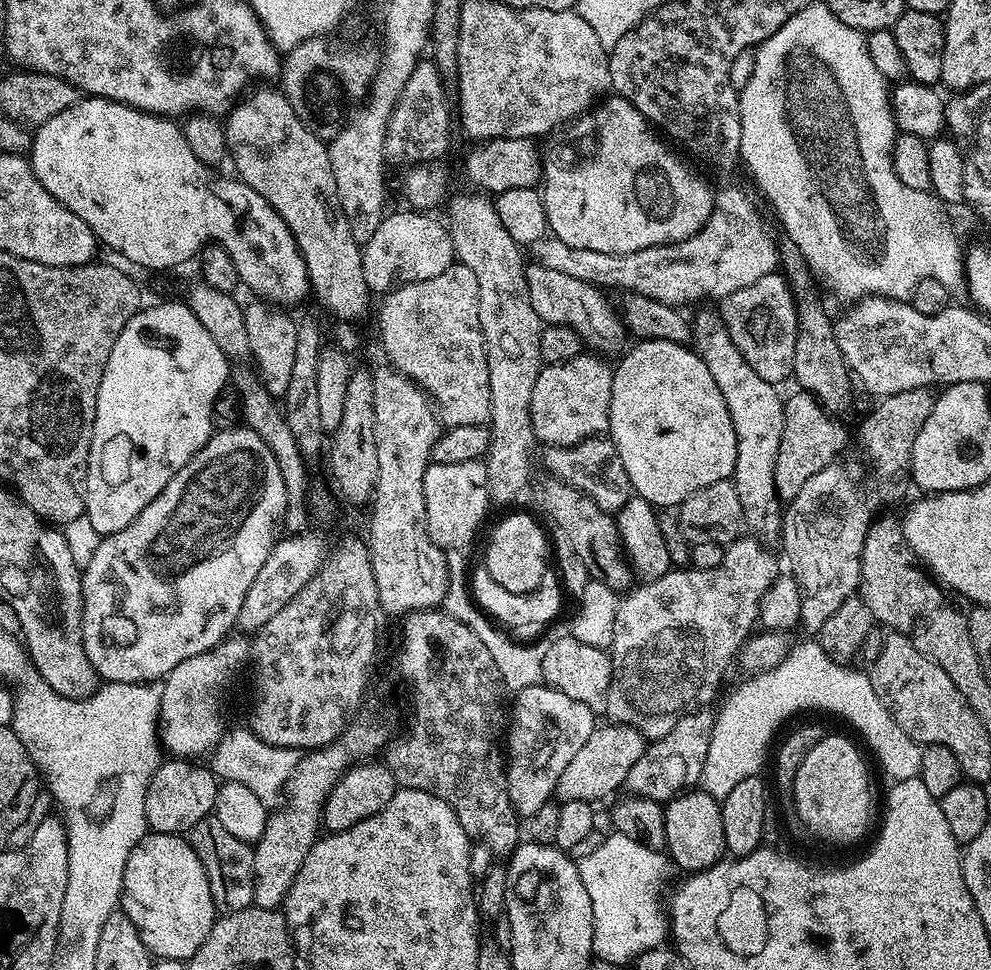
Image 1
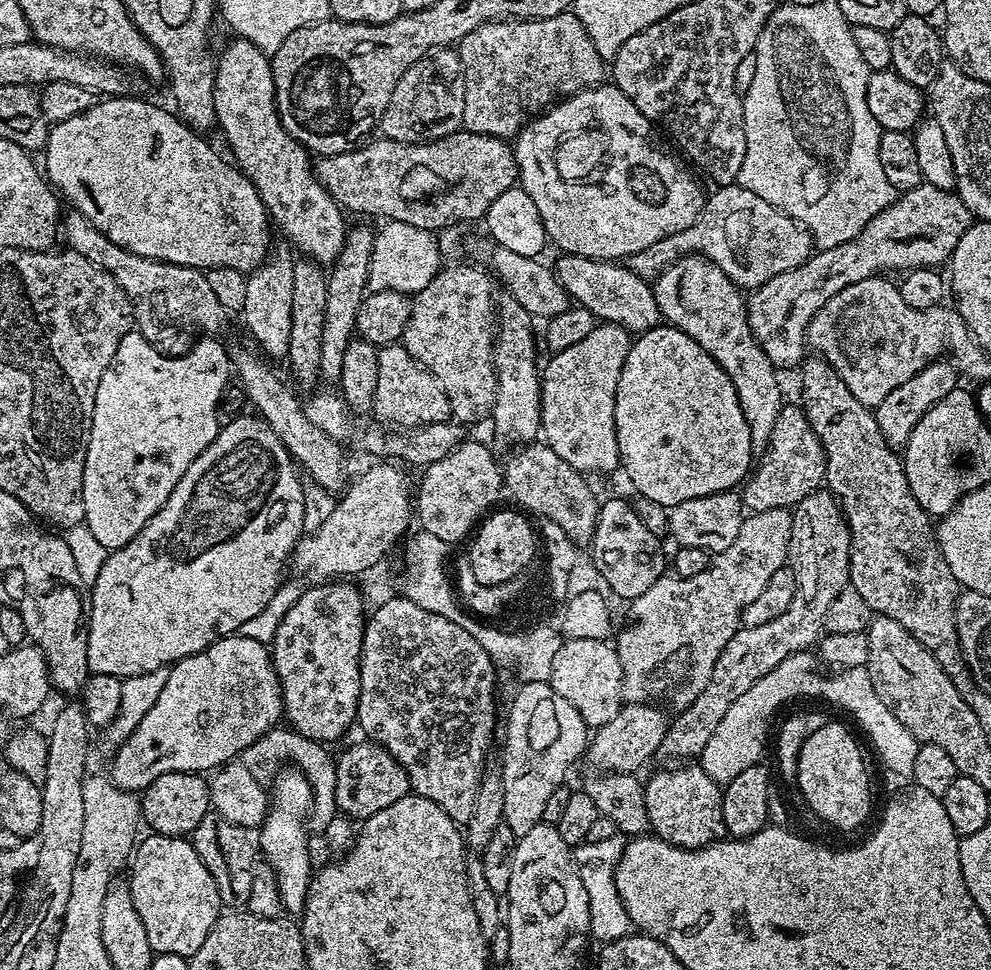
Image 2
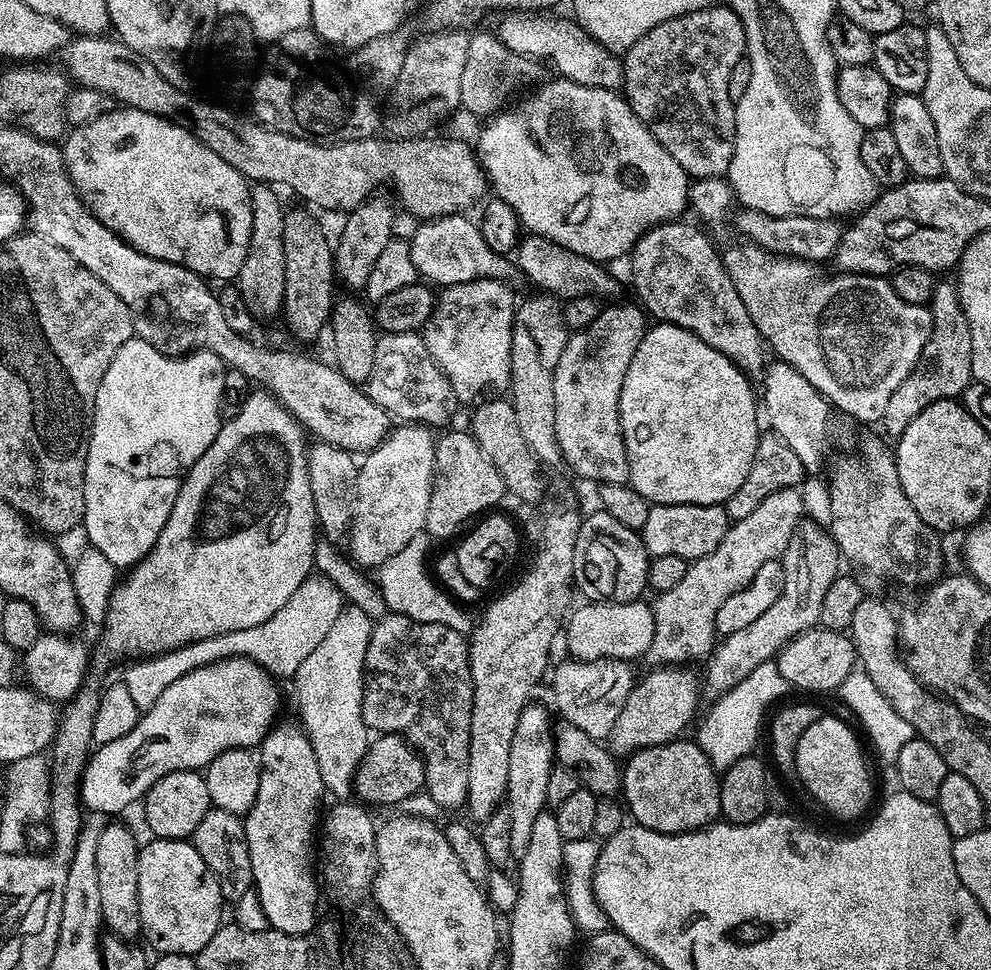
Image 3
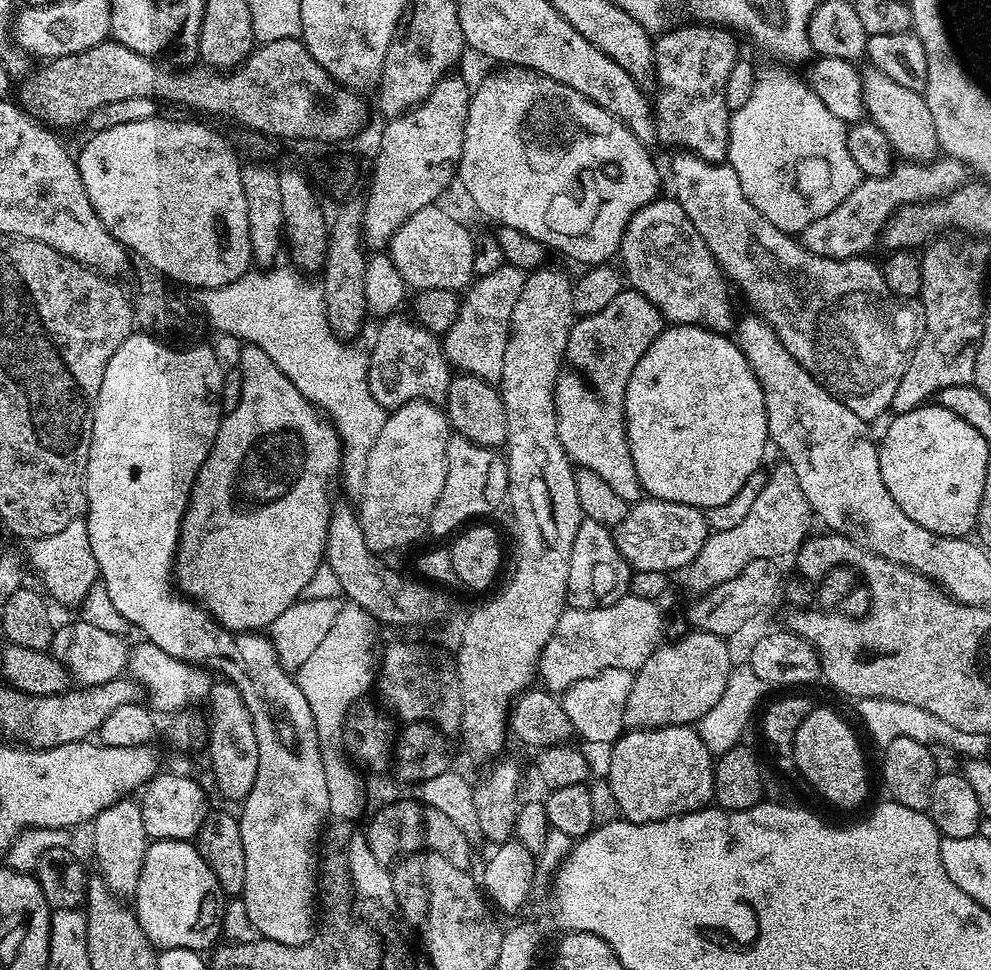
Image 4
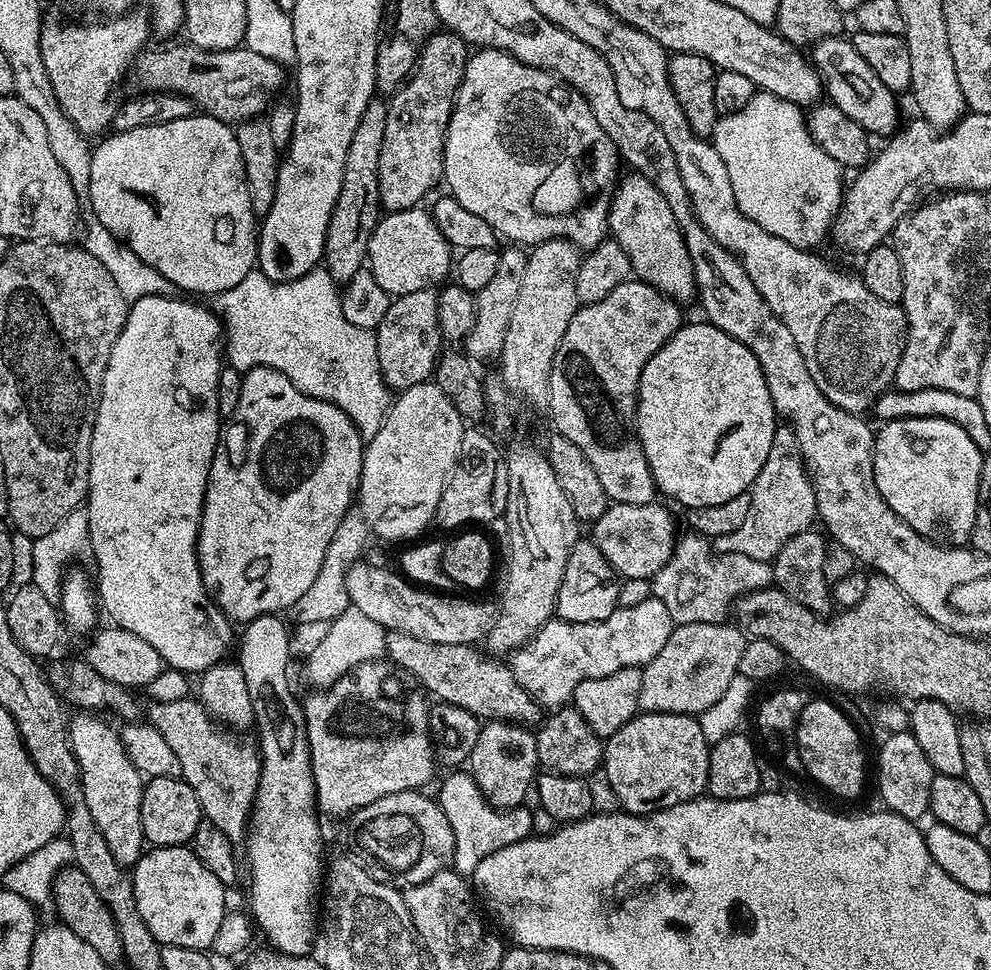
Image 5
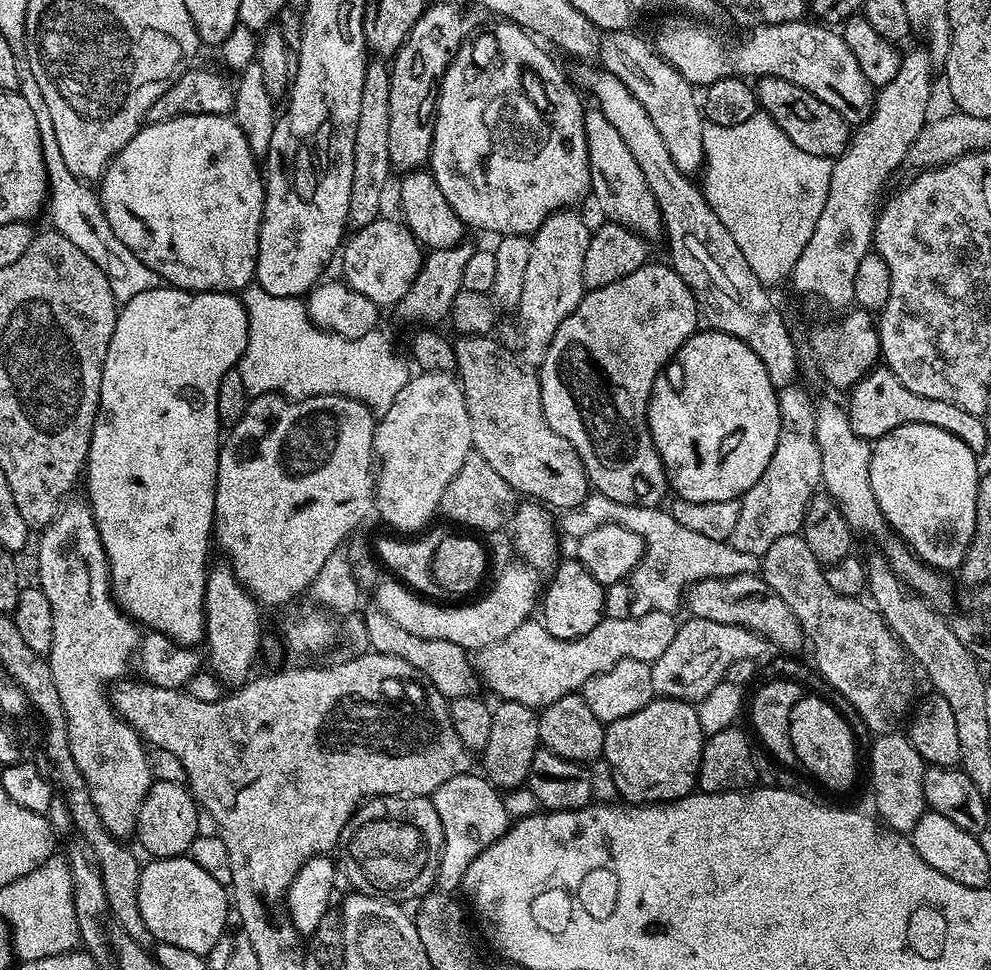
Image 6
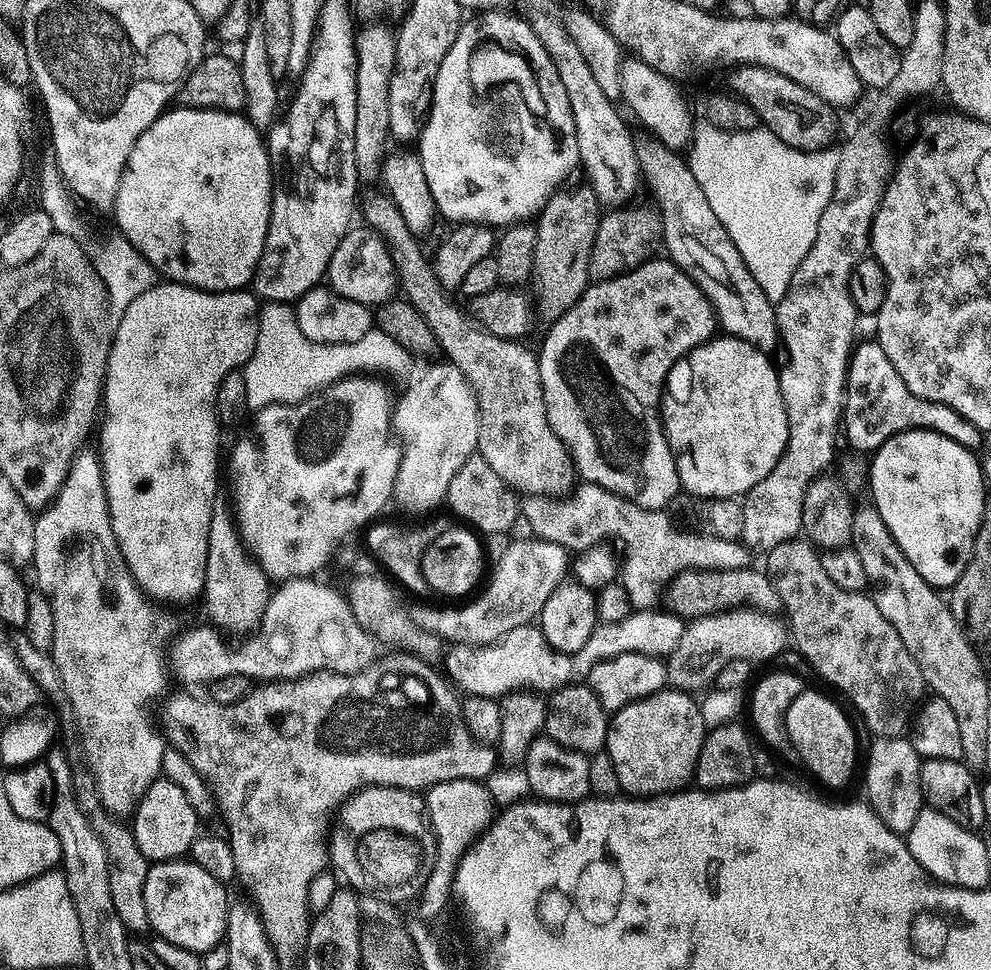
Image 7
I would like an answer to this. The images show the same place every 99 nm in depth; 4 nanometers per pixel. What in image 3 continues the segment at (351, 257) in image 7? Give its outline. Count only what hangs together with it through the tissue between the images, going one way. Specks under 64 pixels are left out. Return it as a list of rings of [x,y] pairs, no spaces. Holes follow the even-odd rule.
[[[467,215],[439,216],[436,220],[417,223],[416,233],[410,236],[408,249],[417,273],[433,285],[447,286],[475,280],[511,281],[514,264],[508,256],[499,256],[482,238],[479,223],[467,220]]]

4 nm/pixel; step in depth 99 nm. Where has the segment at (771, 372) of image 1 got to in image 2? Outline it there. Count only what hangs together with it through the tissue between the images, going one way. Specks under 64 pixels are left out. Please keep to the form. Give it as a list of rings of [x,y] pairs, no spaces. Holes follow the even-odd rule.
[[[922,183],[914,190],[899,193],[890,207],[875,216],[858,235],[850,238],[850,242],[813,251],[810,259],[802,266],[794,270],[786,270],[786,274],[774,274],[770,282],[766,282],[760,288],[751,289],[746,300],[748,325],[758,346],[777,369],[784,370],[792,367],[795,369],[805,359],[808,327],[814,314],[818,314],[818,310],[822,310],[822,306],[826,306],[826,302],[834,298],[838,290],[846,290],[846,286],[854,282],[862,282],[871,276],[888,272],[900,274],[910,268],[936,268],[943,260],[944,263],[951,261],[954,246],[958,246],[962,234],[966,234],[966,230],[973,222],[972,212],[955,191],[938,190],[938,186]]]

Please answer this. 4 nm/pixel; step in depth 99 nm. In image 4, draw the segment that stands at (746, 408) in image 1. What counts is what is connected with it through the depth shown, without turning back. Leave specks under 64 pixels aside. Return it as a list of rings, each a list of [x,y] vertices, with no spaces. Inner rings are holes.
[[[674,198],[664,199],[650,201],[630,218],[618,253],[623,275],[631,291],[642,293],[669,325],[696,324],[712,332],[731,333],[734,315],[724,286],[726,277],[698,230],[685,218],[682,206]]]

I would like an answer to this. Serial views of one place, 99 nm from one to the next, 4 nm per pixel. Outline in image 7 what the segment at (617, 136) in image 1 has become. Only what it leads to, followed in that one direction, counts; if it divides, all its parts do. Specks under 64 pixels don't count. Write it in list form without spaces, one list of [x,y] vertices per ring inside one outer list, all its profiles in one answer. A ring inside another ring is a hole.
[[[480,10],[473,18],[465,19],[460,26],[458,38],[454,38],[454,46],[450,46],[450,54],[442,58],[442,66],[438,70],[438,78],[432,87],[432,107],[428,109],[428,118],[424,129],[420,132],[418,155],[422,162],[422,174],[426,174],[426,186],[430,186],[432,201],[436,203],[437,213],[441,217],[452,220],[456,224],[487,224],[489,226],[507,226],[523,224],[539,217],[548,199],[565,183],[564,180],[572,171],[577,171],[580,155],[578,154],[578,134],[574,126],[574,114],[570,114],[570,98],[566,98],[566,90],[562,87],[562,78],[558,78],[558,70],[554,70],[554,62],[550,62],[550,54],[538,42],[534,30],[519,15],[511,16],[508,10]],[[484,44],[505,44],[512,51],[520,72],[513,74],[509,80],[484,80]]]

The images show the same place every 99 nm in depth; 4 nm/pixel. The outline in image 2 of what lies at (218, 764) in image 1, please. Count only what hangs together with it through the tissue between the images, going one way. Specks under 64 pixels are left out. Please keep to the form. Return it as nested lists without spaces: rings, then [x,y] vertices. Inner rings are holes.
[[[284,726],[279,730],[267,732],[262,738],[258,738],[258,742],[251,744],[248,749],[242,753],[242,762],[248,767],[250,774],[254,774],[254,778],[258,778],[262,782],[271,782],[276,779],[277,772],[281,771],[281,769],[287,765],[284,763],[286,763],[287,760],[293,760],[293,762],[296,763],[293,765],[295,765],[299,771],[303,772],[304,777],[310,782],[310,786],[312,787],[312,802],[314,805],[314,820],[316,816],[318,822],[317,825],[323,826],[329,824],[329,822],[338,815],[336,799],[334,798],[334,786],[336,785],[336,760],[334,759],[334,756],[331,756],[331,754],[324,748],[327,747],[325,747],[321,741],[306,738],[302,734],[293,732],[291,727]]]

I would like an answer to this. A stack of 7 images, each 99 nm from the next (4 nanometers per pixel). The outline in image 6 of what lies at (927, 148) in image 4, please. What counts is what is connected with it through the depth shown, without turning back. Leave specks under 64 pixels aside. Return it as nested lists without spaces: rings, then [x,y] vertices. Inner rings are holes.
[[[681,15],[668,16],[656,28],[656,40],[654,47],[659,52],[660,57],[686,82],[693,86],[707,86],[718,82],[722,78],[738,76],[743,78],[759,78],[761,76],[777,76],[810,94],[814,98],[822,98],[826,106],[838,110],[842,118],[848,121],[849,125],[859,126],[868,119],[874,107],[874,89],[872,84],[862,74],[862,66],[858,66],[858,58],[850,54],[850,46],[846,46],[843,35],[832,28],[823,28],[820,24],[808,24],[807,19],[795,20],[794,22],[782,22],[781,24],[757,23],[757,28],[752,28],[741,40],[734,36],[723,36],[720,32],[715,32],[712,26],[701,22],[695,18],[687,18]]]

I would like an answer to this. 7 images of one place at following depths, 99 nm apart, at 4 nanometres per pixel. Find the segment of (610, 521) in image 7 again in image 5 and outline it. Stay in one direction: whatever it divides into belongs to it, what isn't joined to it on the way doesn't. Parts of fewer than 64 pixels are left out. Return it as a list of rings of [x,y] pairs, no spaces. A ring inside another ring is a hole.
[[[695,534],[681,535],[676,542],[676,551],[658,570],[658,574],[652,577],[652,595],[666,610],[670,610],[670,618],[673,625],[693,624],[694,622],[706,622],[707,624],[723,624],[729,619],[734,605],[747,592],[757,592],[769,587],[773,583],[773,565],[766,560],[750,558],[746,554],[730,554],[722,552],[717,554],[713,545],[705,537]]]

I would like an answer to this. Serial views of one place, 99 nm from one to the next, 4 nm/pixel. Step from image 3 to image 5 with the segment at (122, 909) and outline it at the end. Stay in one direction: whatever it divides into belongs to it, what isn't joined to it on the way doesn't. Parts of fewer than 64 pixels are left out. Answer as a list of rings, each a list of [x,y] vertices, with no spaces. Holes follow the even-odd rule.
[[[96,714],[73,715],[68,721],[68,742],[80,767],[80,781],[94,826],[102,830],[102,838],[106,838],[106,846],[110,846],[114,862],[135,866],[146,851],[140,809],[146,780],[134,762],[130,762],[120,741],[119,731],[115,727],[112,729],[107,722],[107,719]]]

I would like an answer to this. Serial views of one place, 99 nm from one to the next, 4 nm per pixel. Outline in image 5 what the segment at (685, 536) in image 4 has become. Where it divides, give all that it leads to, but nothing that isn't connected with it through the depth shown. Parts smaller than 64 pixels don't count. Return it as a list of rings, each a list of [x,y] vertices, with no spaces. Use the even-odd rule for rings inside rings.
[[[609,503],[606,514],[598,518],[592,525],[590,539],[602,550],[602,558],[610,562],[613,573],[617,577],[629,580],[642,578],[651,580],[666,566],[666,562],[676,551],[678,531],[676,520],[660,505],[651,504],[618,504]]]

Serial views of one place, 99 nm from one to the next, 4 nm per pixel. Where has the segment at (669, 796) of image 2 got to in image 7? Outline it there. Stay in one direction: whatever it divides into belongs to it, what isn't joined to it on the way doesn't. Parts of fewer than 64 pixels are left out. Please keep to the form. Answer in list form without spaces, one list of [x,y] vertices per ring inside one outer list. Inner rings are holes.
[[[684,690],[655,692],[611,713],[606,751],[618,774],[621,793],[632,798],[666,796],[693,783],[706,729],[699,703],[688,696]]]

